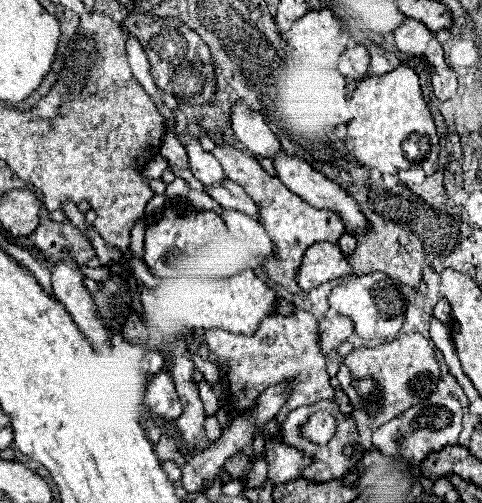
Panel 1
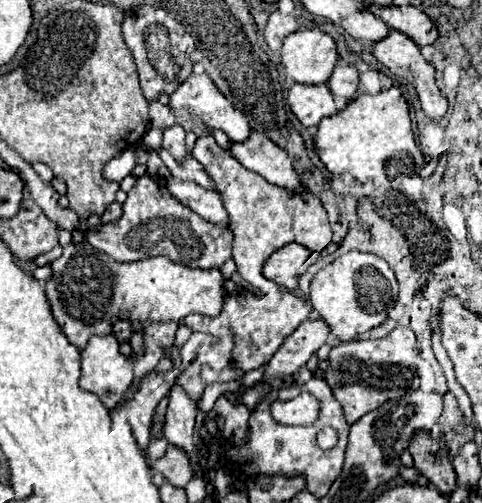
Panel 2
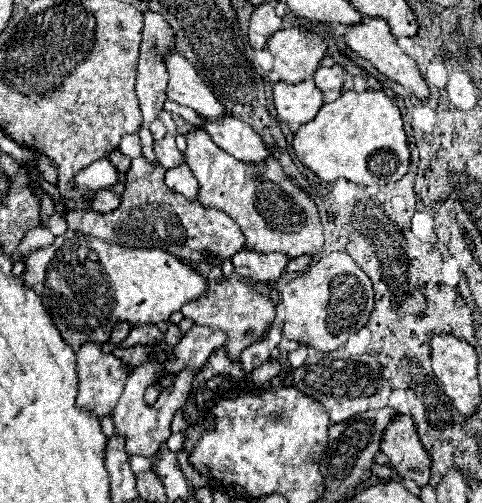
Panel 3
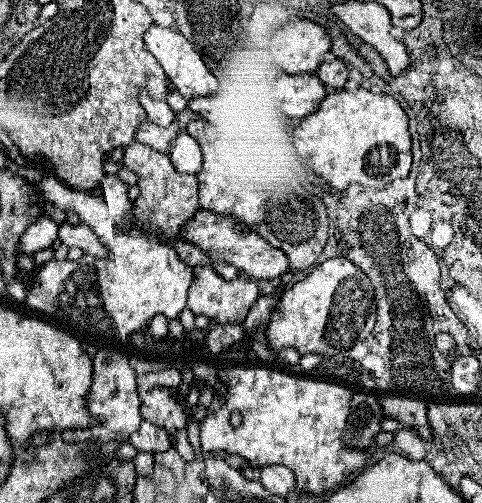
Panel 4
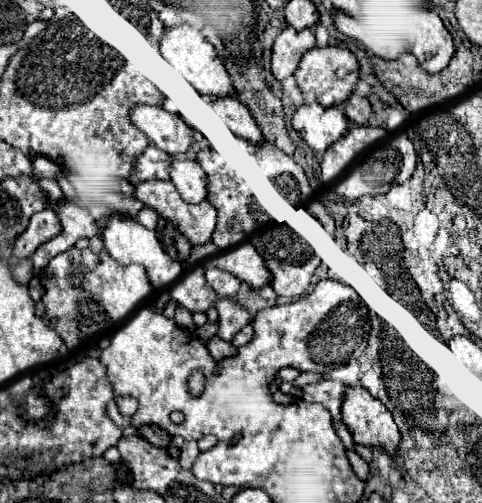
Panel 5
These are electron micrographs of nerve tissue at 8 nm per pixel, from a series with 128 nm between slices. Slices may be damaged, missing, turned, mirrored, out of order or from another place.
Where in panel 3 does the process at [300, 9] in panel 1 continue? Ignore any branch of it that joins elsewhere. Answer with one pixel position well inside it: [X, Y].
[264, 23]

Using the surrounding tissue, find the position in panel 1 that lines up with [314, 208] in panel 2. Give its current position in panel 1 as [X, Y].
[335, 212]

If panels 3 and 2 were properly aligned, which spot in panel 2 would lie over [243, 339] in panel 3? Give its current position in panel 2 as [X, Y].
[265, 334]

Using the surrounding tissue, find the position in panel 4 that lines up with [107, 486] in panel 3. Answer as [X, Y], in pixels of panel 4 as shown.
[125, 485]

